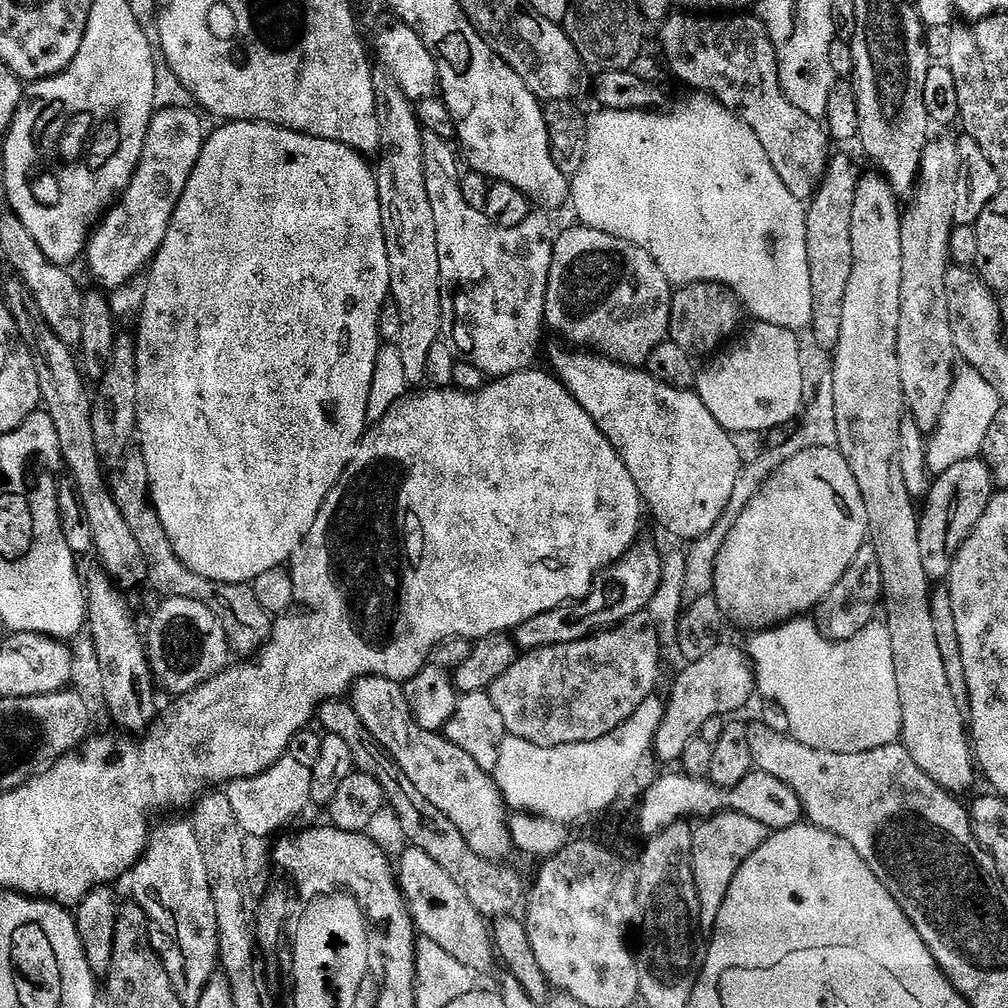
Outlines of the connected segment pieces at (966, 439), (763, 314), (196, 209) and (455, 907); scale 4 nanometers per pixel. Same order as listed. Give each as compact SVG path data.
M959 363L953 377L950 396L933 429L934 436L928 446L926 462L931 475L940 475L958 462L979 457L987 445L990 426L1003 406L998 392L991 384L976 374L969 364Z
M707 102L708 104L692 104L689 108L684 108L681 112L672 112L669 116L666 114L657 114L655 111L640 111L640 112L614 112L600 110L596 117L592 116L588 121L589 128L589 145L587 147L586 162L582 166L582 170L577 176L571 177L570 180L570 204L571 207L576 207L576 212L580 215L579 223L585 228L593 228L594 230L602 230L607 233L615 233L619 236L627 236L628 239L638 240L645 244L655 252L656 256L663 260L664 268L671 272L672 277L676 280L691 280L693 284L721 284L723 280L728 280L725 286L728 288L732 284L736 284L736 297L741 302L745 309L748 308L757 317L755 318L761 324L773 324L774 326L782 326L783 328L791 328L793 330L806 329L813 323L816 314L815 290L811 284L811 262L808 257L807 248L807 220L808 213L805 205L798 198L794 198L794 194L790 194L790 190L786 190L786 182L782 182L782 178L778 178L778 170L774 170L774 166L770 162L770 158L766 154L766 150L762 150L762 142L758 142L758 134L754 134L754 130L750 126L746 126L746 122L741 120L737 113L732 109L724 107L722 104L715 102Z
M237 120L225 123L220 127L224 128L218 129L213 136L211 133L204 141L204 149L190 174L190 182L178 202L175 214L172 215L172 225L168 227L164 244L156 253L156 259L150 265L152 277L146 280L144 307L138 316L138 319L140 319L140 333L134 336L138 398L140 399L138 440L139 443L144 443L142 453L145 462L149 464L149 474L152 478L151 499L183 563L196 574L215 582L217 585L236 584L232 586L244 586L252 582L248 580L256 580L259 576L264 576L267 572L282 567L284 563L285 567L295 557L301 544L308 537L308 531L314 526L326 498L335 488L333 480L336 480L336 476L340 474L340 469L344 468L345 461L348 461L349 456L352 456L357 436L360 435L360 429L363 428L364 414L369 405L367 396L374 382L374 370L382 347L382 341L380 341L380 315L384 312L384 303L389 303L390 300L392 275L390 274L390 254L384 237L384 215L382 214L382 202L380 201L376 172L373 165L371 168L364 161L367 159L361 153L333 140L307 136L305 132L279 128L277 124L261 124L258 120Z
M405 847L405 852L398 860L398 883L400 891L404 893L404 900L408 904L408 911L412 914L412 920L416 923L417 933L425 939L438 942L440 946L454 958L468 965L469 968L479 969L479 964L488 964L494 958L494 936L488 933L485 917L466 898L464 889L430 854L426 854L421 848Z

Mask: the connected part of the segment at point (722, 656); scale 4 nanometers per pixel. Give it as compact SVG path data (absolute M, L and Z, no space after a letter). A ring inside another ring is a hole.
M718 647L706 655L702 661L685 663L680 677L672 684L672 693L667 693L662 726L654 745L654 756L664 764L672 764L684 756L684 751L692 744L692 739L711 722L715 716L727 717L736 714L739 708L748 704L748 699L756 692L756 674L751 660L743 651L724 653Z

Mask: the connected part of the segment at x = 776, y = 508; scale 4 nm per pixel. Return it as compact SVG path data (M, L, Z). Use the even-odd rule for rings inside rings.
M801 447L801 452L796 452L788 461L781 463L773 475L769 478L762 490L755 495L746 510L742 513L742 518L738 521L738 526L731 531L731 537L725 542L721 550L721 556L716 566L716 586L714 595L719 600L721 607L729 617L732 616L744 628L751 630L763 630L775 628L777 624L786 624L790 620L803 617L811 608L816 608L825 603L828 596L834 590L843 575L850 570L855 560L861 559L860 551L864 548L868 536L870 540L870 525L868 522L868 510L864 501L864 494L858 484L858 478L854 476L854 470L850 468L850 462L844 457L839 447L833 448L808 448Z

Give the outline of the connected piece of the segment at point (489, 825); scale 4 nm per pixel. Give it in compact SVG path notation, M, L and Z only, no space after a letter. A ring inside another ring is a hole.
M363 676L351 689L350 703L377 745L396 761L418 794L425 796L433 808L440 808L448 815L450 822L462 830L468 845L479 856L504 858L507 852L513 851L508 829L510 812L495 779L482 770L466 750L458 750L447 736L422 730L412 716L403 687L397 681L387 680L385 676Z

